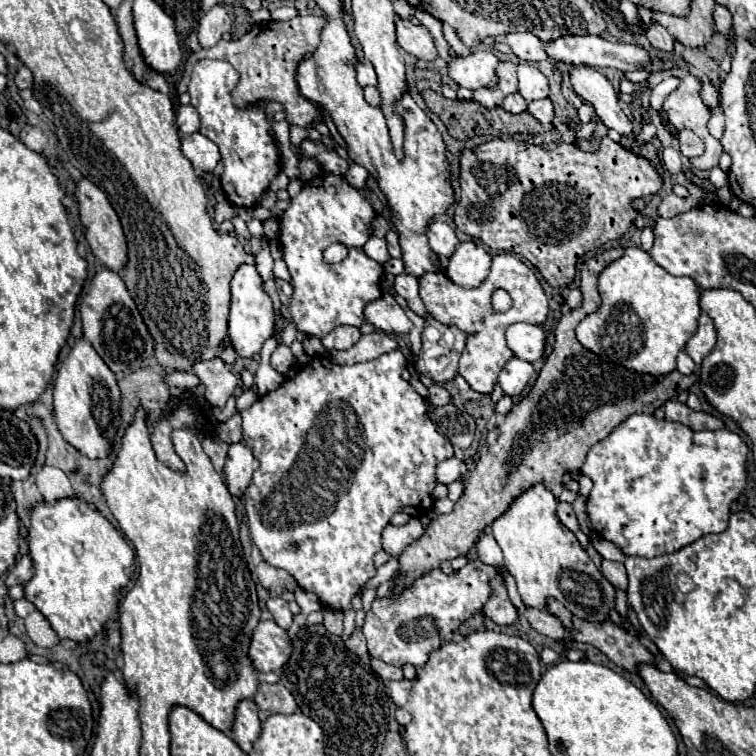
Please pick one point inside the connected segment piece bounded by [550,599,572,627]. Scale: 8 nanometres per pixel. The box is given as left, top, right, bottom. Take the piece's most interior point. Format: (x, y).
(556, 608)

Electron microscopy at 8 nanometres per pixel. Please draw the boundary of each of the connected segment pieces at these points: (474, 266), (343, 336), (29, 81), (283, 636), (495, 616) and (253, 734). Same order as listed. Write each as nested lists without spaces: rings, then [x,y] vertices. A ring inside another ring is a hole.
[[[466,241],[460,243],[458,249],[454,251],[454,255],[448,261],[446,267],[446,275],[460,287],[478,287],[490,271],[492,265],[492,257],[484,251],[484,247]]]
[[[340,325],[334,331],[330,331],[326,337],[322,337],[322,345],[330,351],[330,349],[350,349],[358,339],[362,337],[358,327],[346,327]]]
[[[21,65],[14,77],[15,83],[20,90],[31,88],[33,84],[33,76],[31,71],[24,65]]]
[[[260,621],[250,641],[250,659],[256,671],[278,671],[290,657],[288,633],[274,621]]]
[[[502,575],[492,579],[492,589],[494,589],[494,593],[482,609],[484,615],[490,617],[498,625],[512,625],[516,621],[516,607],[508,599]]]
[[[252,699],[240,701],[236,721],[230,731],[232,739],[248,753],[254,741],[260,737],[260,731],[262,731],[262,721],[258,719],[258,707],[254,705],[254,701]]]

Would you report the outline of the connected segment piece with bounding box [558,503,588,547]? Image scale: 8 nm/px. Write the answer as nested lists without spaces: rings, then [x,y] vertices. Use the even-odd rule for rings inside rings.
[[[558,503],[558,517],[560,517],[560,521],[562,521],[562,523],[580,539],[582,547],[586,547],[586,545],[588,545],[588,537],[580,531],[578,521],[576,521],[576,515],[574,515],[570,503]]]

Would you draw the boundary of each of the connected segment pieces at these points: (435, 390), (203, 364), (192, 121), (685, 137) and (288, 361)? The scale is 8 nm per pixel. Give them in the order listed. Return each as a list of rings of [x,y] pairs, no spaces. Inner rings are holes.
[[[434,383],[428,391],[430,391],[428,401],[430,401],[434,407],[442,407],[442,405],[446,405],[446,403],[450,403],[450,401],[452,401],[450,393],[448,393],[442,385],[436,385],[436,383]]]
[[[220,357],[210,361],[196,361],[190,367],[190,373],[194,373],[200,379],[200,383],[206,387],[206,401],[212,407],[224,407],[226,399],[240,383],[238,377],[230,371],[230,367]]]
[[[188,105],[188,107],[180,107],[178,111],[178,127],[184,135],[190,135],[190,133],[196,133],[200,129],[200,117],[198,117],[198,111]]]
[[[682,129],[680,135],[678,135],[678,139],[680,139],[680,151],[682,151],[682,155],[686,155],[686,157],[698,157],[698,155],[704,153],[704,143],[702,143],[702,139],[694,131]]]
[[[280,343],[280,345],[274,349],[272,357],[270,357],[270,365],[272,365],[278,373],[286,373],[286,371],[292,367],[292,363],[294,363],[294,355],[292,355],[290,347],[286,347],[286,345]]]

